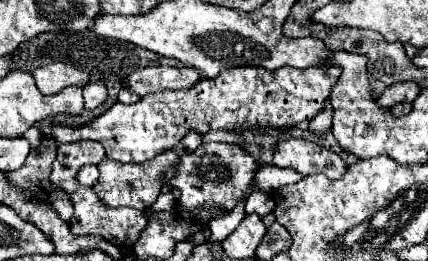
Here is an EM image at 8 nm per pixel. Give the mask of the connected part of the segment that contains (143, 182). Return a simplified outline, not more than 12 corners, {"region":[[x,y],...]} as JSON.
{"region":[[203,135],[147,163],[99,163],[95,193],[107,207],[149,209],[163,179]]}

